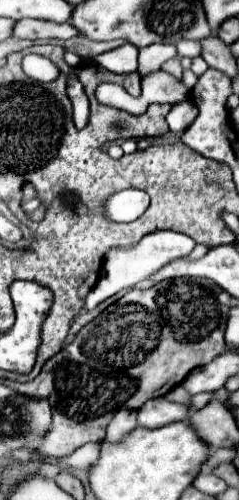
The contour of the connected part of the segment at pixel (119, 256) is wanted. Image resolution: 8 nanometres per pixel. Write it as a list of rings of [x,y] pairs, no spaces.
[[[153,231],[149,235],[145,235],[137,247],[129,247],[129,249],[111,249],[105,255],[105,265],[103,269],[107,271],[107,275],[103,275],[97,285],[89,291],[87,301],[85,301],[85,309],[91,311],[95,309],[99,303],[103,303],[107,297],[115,295],[121,289],[133,287],[135,283],[151,277],[153,273],[157,273],[161,267],[165,267],[167,263],[179,259],[179,257],[187,257],[196,246],[195,241],[183,233],[177,231]]]

